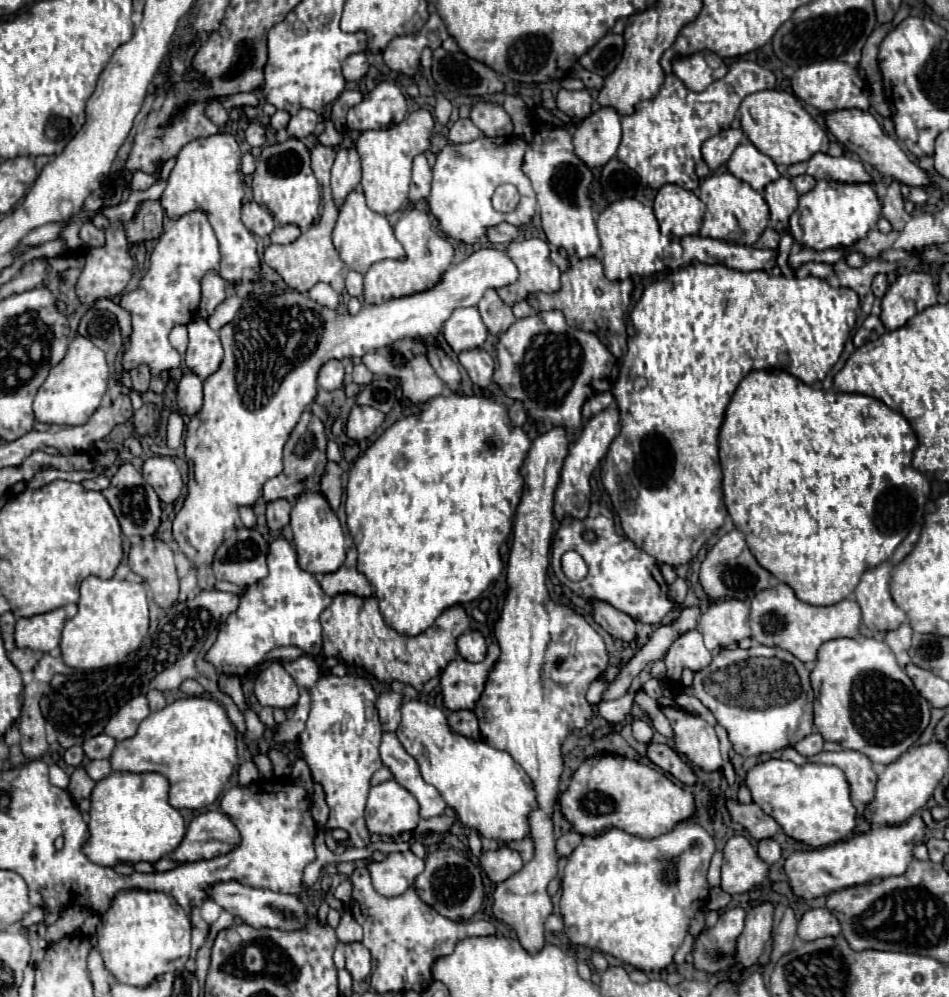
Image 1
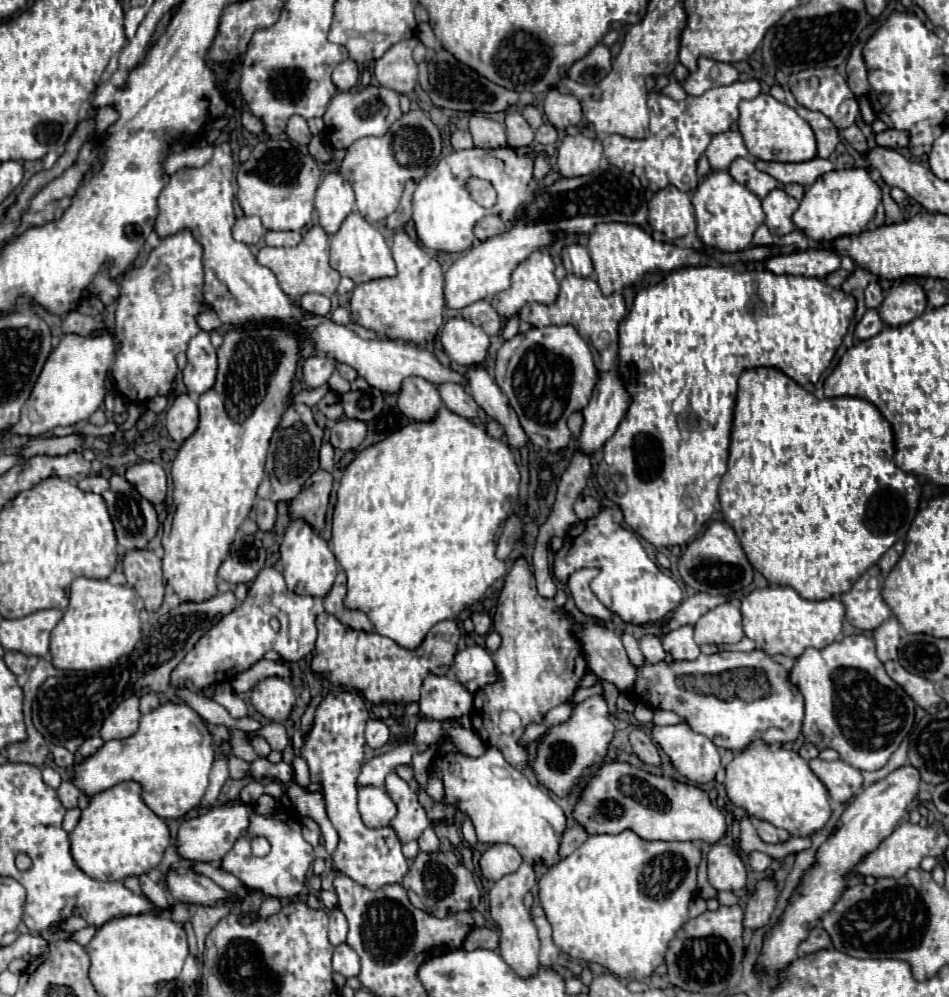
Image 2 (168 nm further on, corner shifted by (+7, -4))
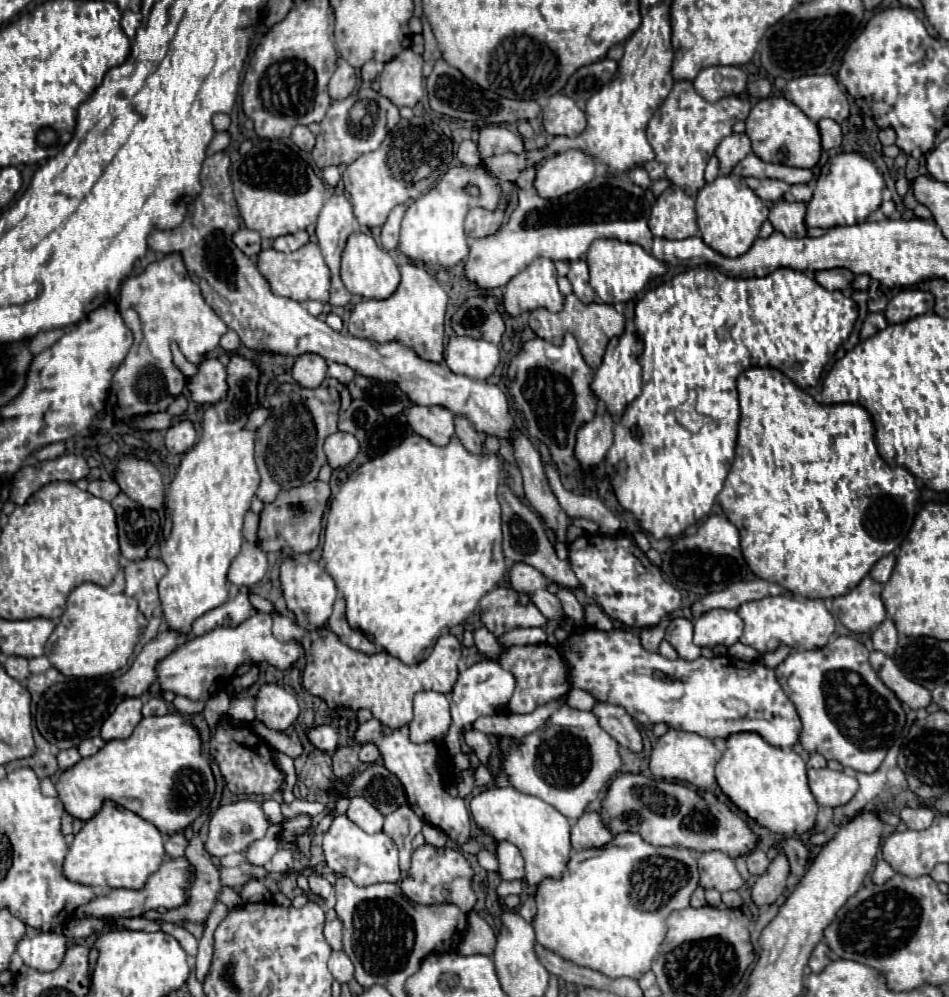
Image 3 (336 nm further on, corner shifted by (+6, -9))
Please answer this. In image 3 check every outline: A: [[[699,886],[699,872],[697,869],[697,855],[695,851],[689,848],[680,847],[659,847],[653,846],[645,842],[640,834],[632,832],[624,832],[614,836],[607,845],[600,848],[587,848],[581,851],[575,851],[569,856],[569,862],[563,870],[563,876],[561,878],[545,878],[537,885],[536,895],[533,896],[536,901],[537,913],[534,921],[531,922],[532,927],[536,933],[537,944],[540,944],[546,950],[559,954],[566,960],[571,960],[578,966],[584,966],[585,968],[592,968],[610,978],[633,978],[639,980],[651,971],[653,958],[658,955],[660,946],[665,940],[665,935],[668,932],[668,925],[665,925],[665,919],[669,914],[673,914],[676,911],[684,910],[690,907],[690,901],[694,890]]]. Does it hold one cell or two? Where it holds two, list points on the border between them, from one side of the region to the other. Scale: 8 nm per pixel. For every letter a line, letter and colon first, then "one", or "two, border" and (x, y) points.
A: one

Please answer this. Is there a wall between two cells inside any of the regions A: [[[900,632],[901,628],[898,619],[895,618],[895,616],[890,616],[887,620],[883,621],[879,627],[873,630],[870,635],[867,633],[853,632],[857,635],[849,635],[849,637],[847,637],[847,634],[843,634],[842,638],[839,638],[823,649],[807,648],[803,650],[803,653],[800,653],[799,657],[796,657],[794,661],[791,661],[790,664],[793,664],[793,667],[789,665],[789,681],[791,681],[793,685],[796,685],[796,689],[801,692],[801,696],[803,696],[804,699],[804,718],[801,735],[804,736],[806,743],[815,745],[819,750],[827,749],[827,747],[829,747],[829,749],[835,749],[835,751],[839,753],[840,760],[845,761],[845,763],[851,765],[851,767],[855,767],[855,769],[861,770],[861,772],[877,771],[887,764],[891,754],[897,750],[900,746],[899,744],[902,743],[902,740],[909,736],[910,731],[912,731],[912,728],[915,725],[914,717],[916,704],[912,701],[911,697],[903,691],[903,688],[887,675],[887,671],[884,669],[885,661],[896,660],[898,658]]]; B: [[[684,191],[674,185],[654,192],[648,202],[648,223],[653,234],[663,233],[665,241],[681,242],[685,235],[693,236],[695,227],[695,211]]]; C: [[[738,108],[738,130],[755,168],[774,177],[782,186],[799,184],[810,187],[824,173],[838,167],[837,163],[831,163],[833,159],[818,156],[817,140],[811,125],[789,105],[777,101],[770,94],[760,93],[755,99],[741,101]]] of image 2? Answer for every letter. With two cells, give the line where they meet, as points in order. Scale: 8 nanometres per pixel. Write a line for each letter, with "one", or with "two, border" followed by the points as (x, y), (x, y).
A: two, border (870, 634), (875, 645), (876, 656), (883, 662)
B: one
C: two, border (818, 156), (799, 162), (754, 160)

